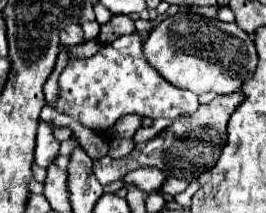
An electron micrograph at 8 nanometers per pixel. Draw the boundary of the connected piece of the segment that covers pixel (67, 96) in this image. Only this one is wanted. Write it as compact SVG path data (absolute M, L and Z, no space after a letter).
M137 33L121 35L113 43L103 43L91 59L69 59L69 65L59 77L59 99L53 105L57 113L69 115L83 127L105 135L117 119L127 113L145 115L151 119L177 119L193 113L199 107L197 95L169 85L143 57L141 37Z

